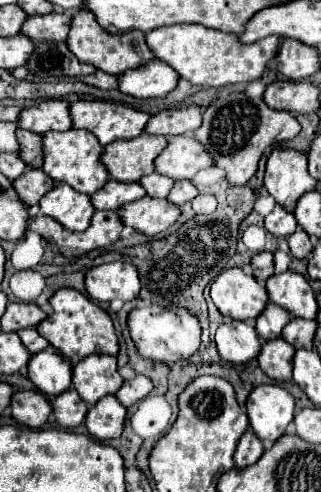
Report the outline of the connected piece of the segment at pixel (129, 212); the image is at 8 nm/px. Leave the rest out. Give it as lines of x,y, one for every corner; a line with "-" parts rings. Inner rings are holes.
144,196
122,206
118,210
118,216
124,226
130,226
146,236
154,236
168,230
178,220
180,208
168,200

